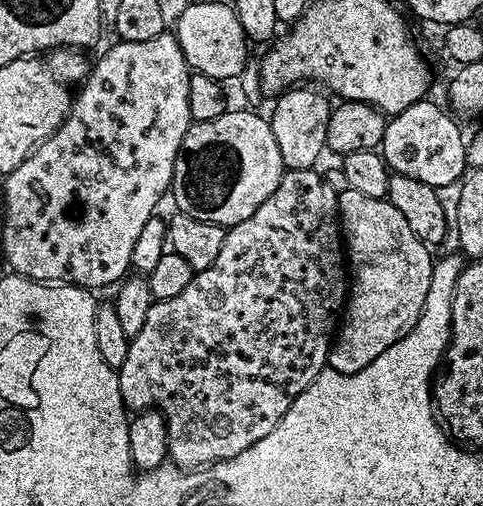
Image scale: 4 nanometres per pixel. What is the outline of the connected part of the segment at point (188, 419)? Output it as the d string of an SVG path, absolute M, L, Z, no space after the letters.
M296 168L294 170L284 171L277 190L273 190L273 194L269 194L269 198L265 198L265 202L261 202L261 206L257 206L257 210L253 210L253 214L249 214L249 218L245 218L245 222L235 224L232 228L227 229L227 237L225 238L225 242L221 242L221 251L218 252L213 266L209 266L205 270L195 273L194 278L189 282L189 286L185 286L185 290L181 290L181 294L177 294L177 298L154 301L149 314L146 315L142 329L138 331L136 336L130 337L131 345L129 346L129 354L125 354L125 362L117 370L119 373L119 385L121 386L123 404L132 413L144 412L147 408L159 409L159 413L163 415L167 423L167 433L169 434L167 455L170 463L174 464L177 468L202 470L208 466L214 466L217 462L228 460L237 454L241 454L241 450L249 450L249 446L253 446L253 442L261 442L261 438L265 438L265 434L269 434L269 430L273 430L273 426L277 426L277 422L281 422L281 418L285 418L289 406L309 387L313 382L313 378L317 378L317 374L327 367L327 355L331 349L333 337L336 335L337 321L344 311L345 301L349 291L349 268L345 263L345 245L339 227L339 193L335 192L333 186L329 184L326 175L319 174L318 176L317 173L318 171L310 168Z

